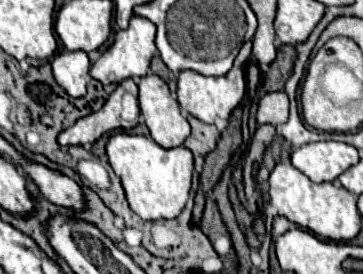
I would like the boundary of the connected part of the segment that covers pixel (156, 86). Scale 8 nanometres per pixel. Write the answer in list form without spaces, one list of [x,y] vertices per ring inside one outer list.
[[[154,73],[144,75],[138,81],[140,87],[140,111],[152,139],[170,149],[184,143],[190,133],[186,117],[180,113],[178,101],[170,95],[168,85]]]

